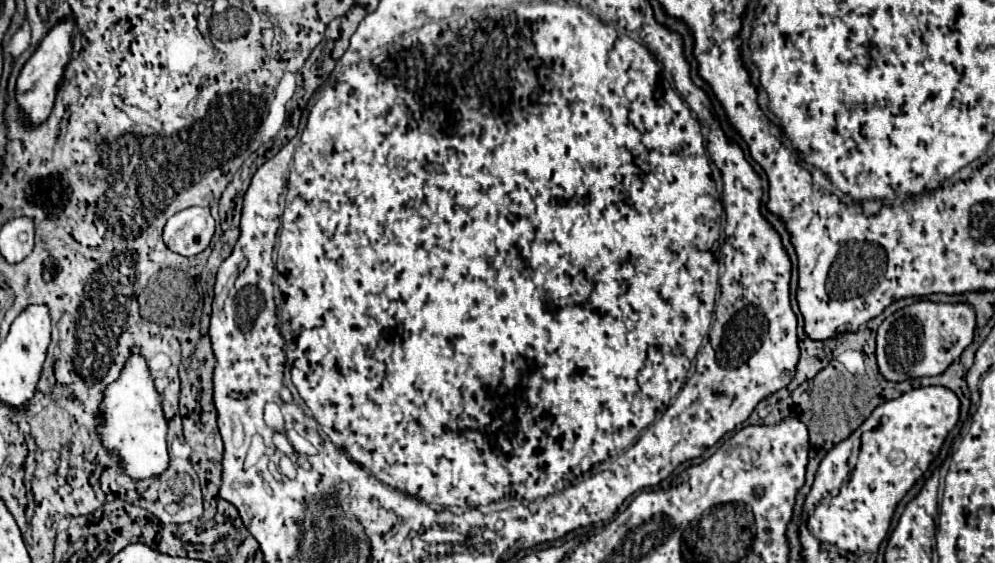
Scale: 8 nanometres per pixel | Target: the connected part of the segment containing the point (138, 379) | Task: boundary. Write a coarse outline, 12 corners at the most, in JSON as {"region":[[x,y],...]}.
{"region":[[140,353],[106,385],[96,433],[140,481],[168,469],[168,419]]}

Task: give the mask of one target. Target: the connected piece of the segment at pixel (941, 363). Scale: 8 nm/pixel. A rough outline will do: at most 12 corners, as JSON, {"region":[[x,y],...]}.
{"region":[[916,301],[882,321],[888,381],[940,375],[972,343],[968,303]]}

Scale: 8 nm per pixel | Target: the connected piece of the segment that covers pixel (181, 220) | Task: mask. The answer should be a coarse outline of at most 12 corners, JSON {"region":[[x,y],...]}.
{"region":[[204,207],[172,215],[164,227],[170,251],[192,257],[214,235]]}

